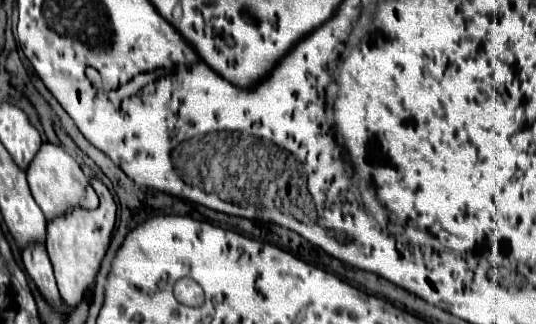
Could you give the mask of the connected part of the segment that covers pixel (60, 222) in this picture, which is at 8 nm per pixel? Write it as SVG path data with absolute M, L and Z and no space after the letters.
M89 177L91 187L99 193L97 209L71 209L67 217L55 217L55 221L47 221L47 253L51 265L55 267L55 279L59 285L59 293L65 305L75 307L83 299L85 289L89 289L95 281L95 273L105 255L105 249L111 239L111 231L115 225L115 201L109 189L97 177Z

